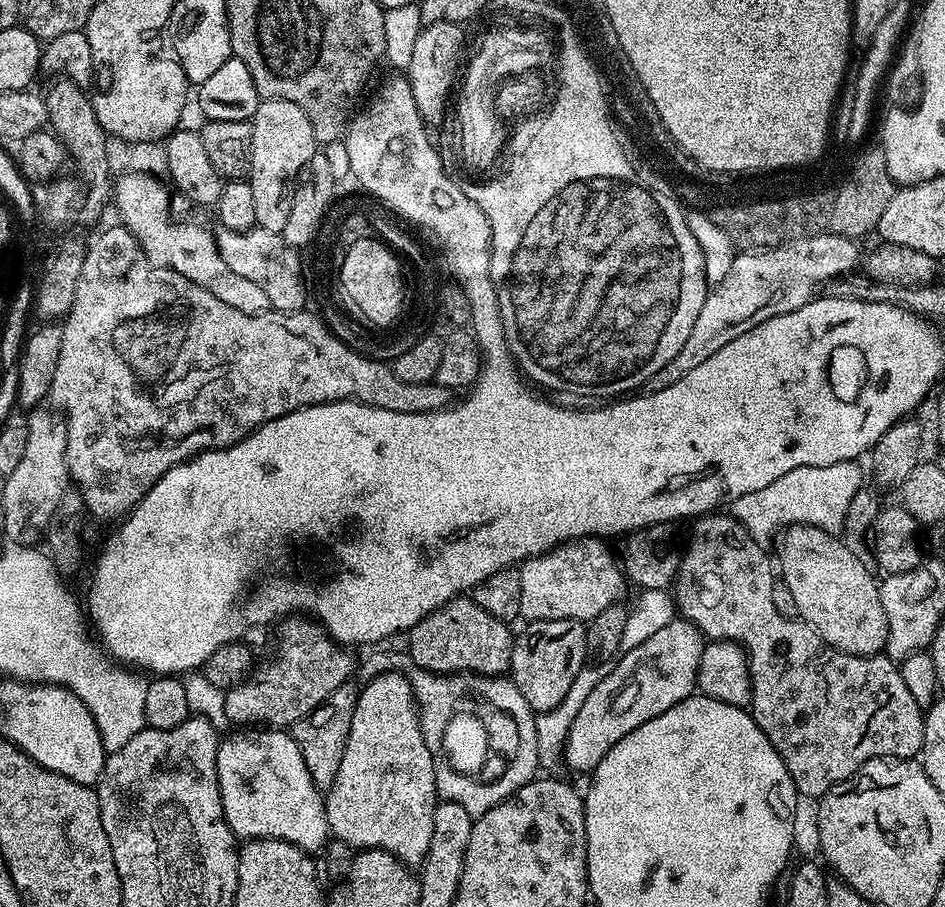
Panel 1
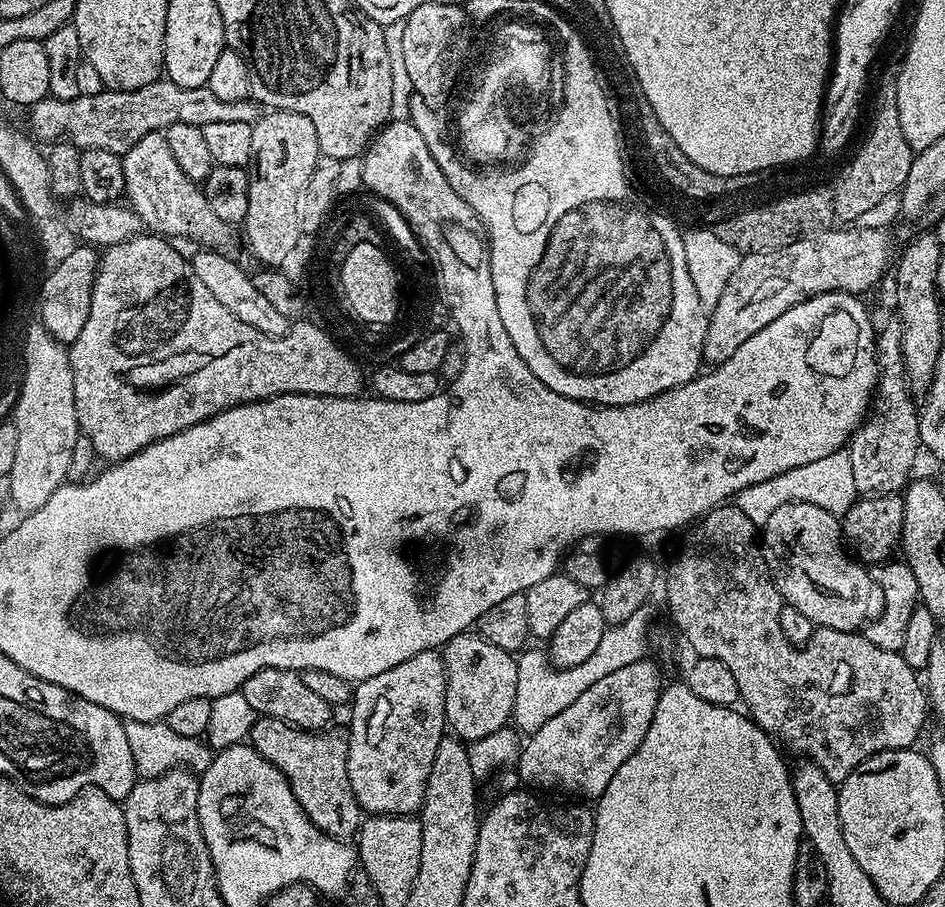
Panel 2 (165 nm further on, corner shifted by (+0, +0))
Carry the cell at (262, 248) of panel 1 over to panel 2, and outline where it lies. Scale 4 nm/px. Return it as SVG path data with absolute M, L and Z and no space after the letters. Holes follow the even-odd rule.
M151 132L146 138L138 138L138 142L123 153L121 164L125 176L123 195L149 233L165 238L185 236L188 240L201 240L204 246L222 246L218 244L231 242L233 229L214 214L210 202L206 202L203 187L182 174L163 132Z

